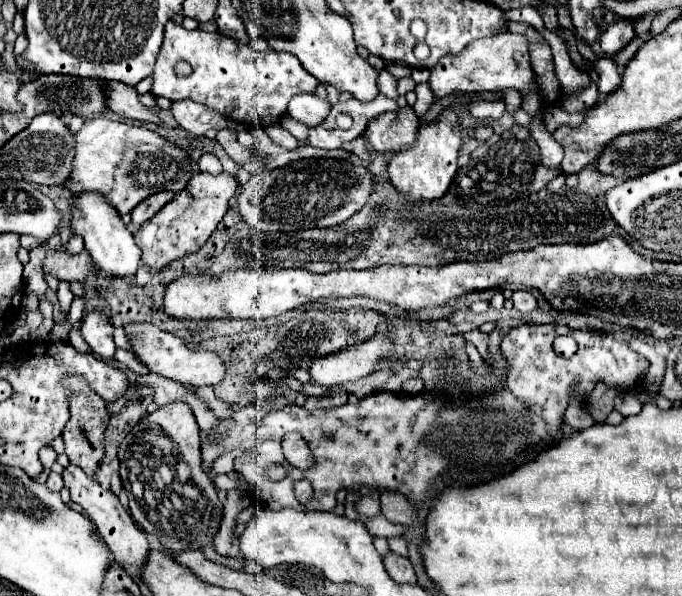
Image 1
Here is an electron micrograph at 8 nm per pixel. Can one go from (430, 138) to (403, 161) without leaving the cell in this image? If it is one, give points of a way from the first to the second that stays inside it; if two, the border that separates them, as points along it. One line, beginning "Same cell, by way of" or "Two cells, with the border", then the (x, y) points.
Same cell, by way of (421, 146)

